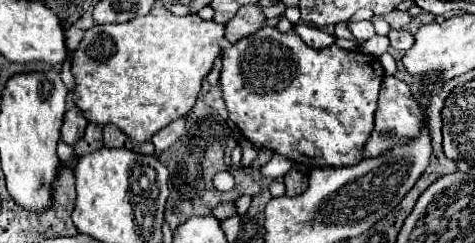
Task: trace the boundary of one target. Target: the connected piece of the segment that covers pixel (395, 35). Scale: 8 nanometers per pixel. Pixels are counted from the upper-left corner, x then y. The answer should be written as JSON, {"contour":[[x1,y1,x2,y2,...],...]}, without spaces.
{"contour":[[391,30,389,32,389,40,391,40,391,46,395,50,409,50,411,44,413,44,413,34,409,34,407,30]]}

